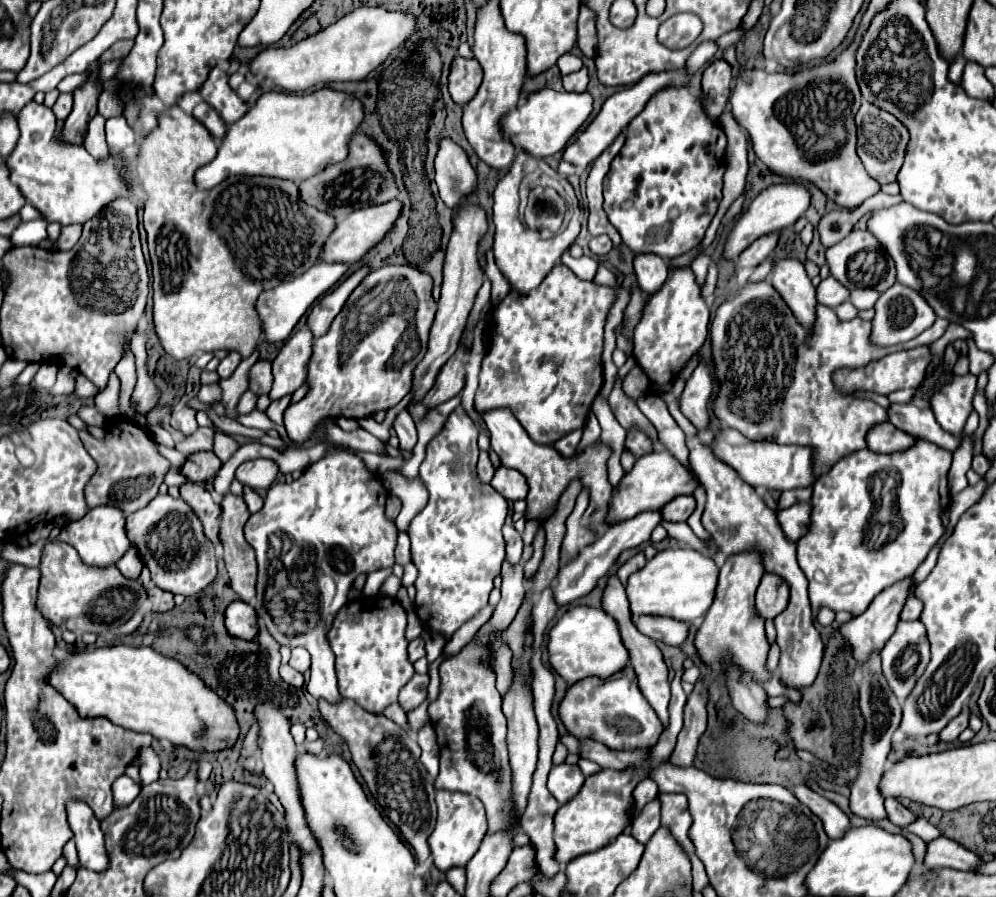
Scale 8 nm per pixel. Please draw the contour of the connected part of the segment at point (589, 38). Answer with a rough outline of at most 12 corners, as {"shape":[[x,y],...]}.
{"shape":[[584,4],[578,16],[578,48],[596,54],[596,12]]}

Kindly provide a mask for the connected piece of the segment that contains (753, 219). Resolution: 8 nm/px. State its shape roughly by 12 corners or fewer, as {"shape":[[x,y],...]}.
{"shape":[[798,182],[762,190],[730,230],[736,260],[764,234],[792,226],[810,206]]}

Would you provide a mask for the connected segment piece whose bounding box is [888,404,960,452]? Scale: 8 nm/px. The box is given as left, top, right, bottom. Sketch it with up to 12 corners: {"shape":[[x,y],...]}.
{"shape":[[892,404],[888,420],[956,452],[960,436],[940,428],[930,408]]}

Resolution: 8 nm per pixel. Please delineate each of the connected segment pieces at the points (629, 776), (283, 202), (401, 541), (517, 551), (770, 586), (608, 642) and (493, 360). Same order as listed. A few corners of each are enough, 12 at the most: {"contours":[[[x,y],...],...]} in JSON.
{"contours":[[[602,770],[560,806],[556,860],[596,852],[632,822],[646,770]],[[178,106],[136,172],[154,328],[174,360],[236,350],[260,292],[334,230],[294,182],[194,172],[218,152]],[[404,532],[398,534],[396,562],[410,562],[410,538]],[[504,526],[506,560],[518,564],[522,536],[514,526]],[[764,574],[756,592],[756,610],[764,620],[788,606],[788,584]],[[574,606],[550,628],[550,666],[568,684],[630,664],[612,616]],[[556,264],[490,318],[478,412],[584,428],[610,286]]]}

